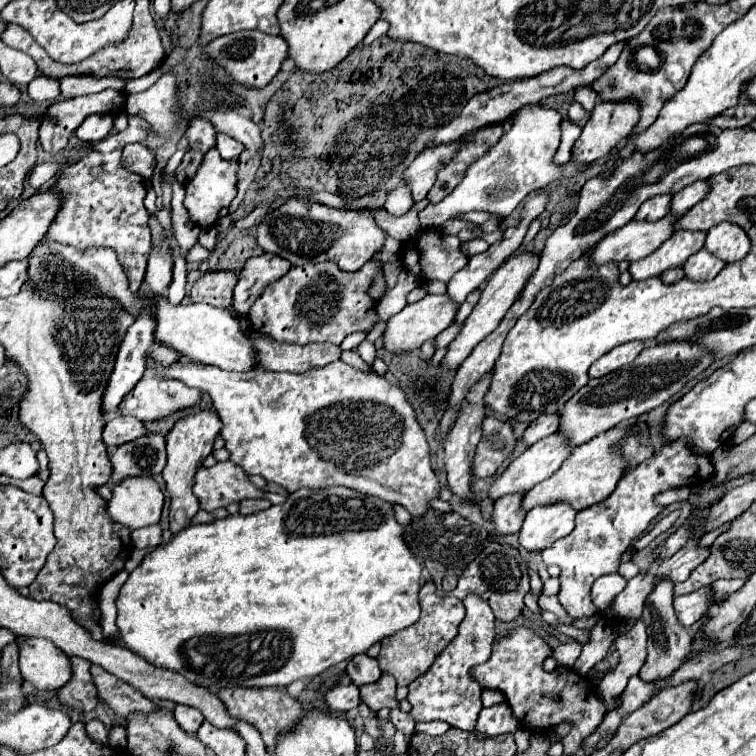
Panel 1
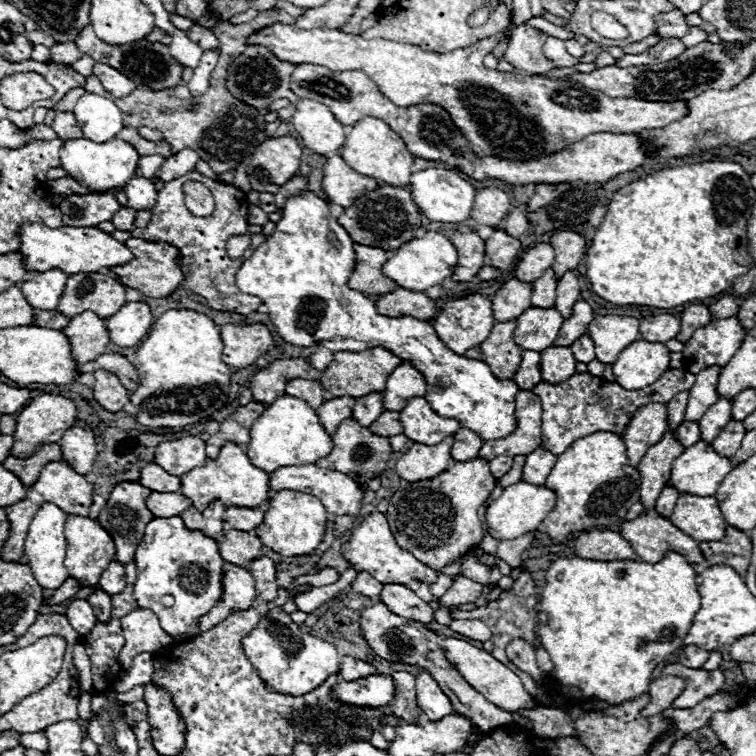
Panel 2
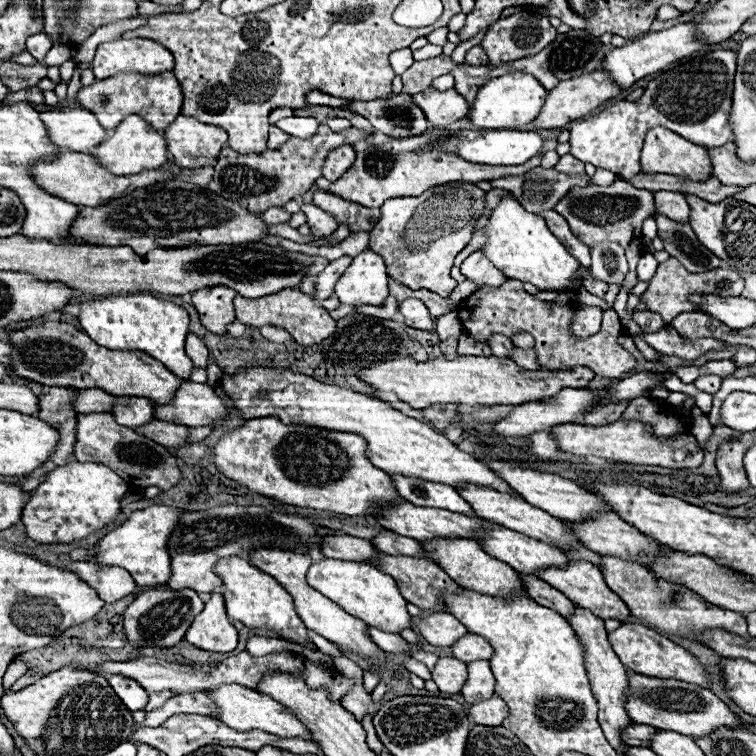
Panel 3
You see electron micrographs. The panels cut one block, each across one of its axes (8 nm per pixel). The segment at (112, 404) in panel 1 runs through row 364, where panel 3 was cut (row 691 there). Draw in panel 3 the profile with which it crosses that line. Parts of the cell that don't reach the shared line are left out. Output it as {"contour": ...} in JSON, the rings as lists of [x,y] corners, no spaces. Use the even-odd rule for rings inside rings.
{"contour":[[[104,674],[104,678],[114,688],[114,692],[122,698],[128,710],[132,712],[144,710],[144,706],[148,704],[148,692],[138,682],[132,682],[130,678],[124,678],[120,674]]]}

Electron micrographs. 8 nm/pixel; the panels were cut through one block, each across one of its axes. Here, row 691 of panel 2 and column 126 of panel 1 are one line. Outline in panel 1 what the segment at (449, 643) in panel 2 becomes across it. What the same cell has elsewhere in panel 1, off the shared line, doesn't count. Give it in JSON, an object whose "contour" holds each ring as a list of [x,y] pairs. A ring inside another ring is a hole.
{"contour":[[[132,476],[112,488],[112,498],[106,502],[108,516],[130,530],[156,524],[164,506],[160,486],[148,476]]]}

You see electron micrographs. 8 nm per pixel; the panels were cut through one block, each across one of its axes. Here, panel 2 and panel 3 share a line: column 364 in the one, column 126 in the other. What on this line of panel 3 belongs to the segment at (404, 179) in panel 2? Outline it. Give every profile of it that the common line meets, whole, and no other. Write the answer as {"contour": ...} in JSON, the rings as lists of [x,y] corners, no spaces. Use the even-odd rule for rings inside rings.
{"contour":[[[126,116],[114,128],[112,136],[106,138],[106,140],[102,140],[100,146],[96,146],[96,150],[92,150],[92,156],[96,158],[96,162],[100,162],[100,166],[104,166],[106,170],[110,170],[116,176],[140,174],[142,170],[156,170],[164,162],[168,162],[166,154],[168,154],[168,150],[166,150],[164,134],[152,130],[148,126],[148,122],[144,122],[138,116]]]}

